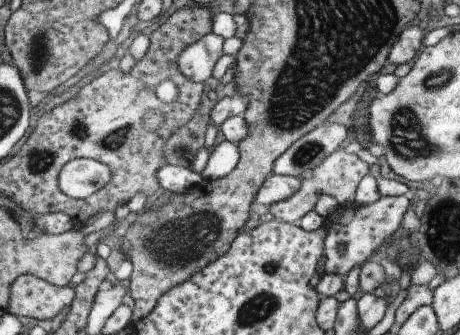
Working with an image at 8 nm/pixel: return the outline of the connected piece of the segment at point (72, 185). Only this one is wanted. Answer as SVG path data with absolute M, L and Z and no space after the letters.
M94 159L66 162L58 174L58 188L74 200L84 200L110 182L110 168Z

